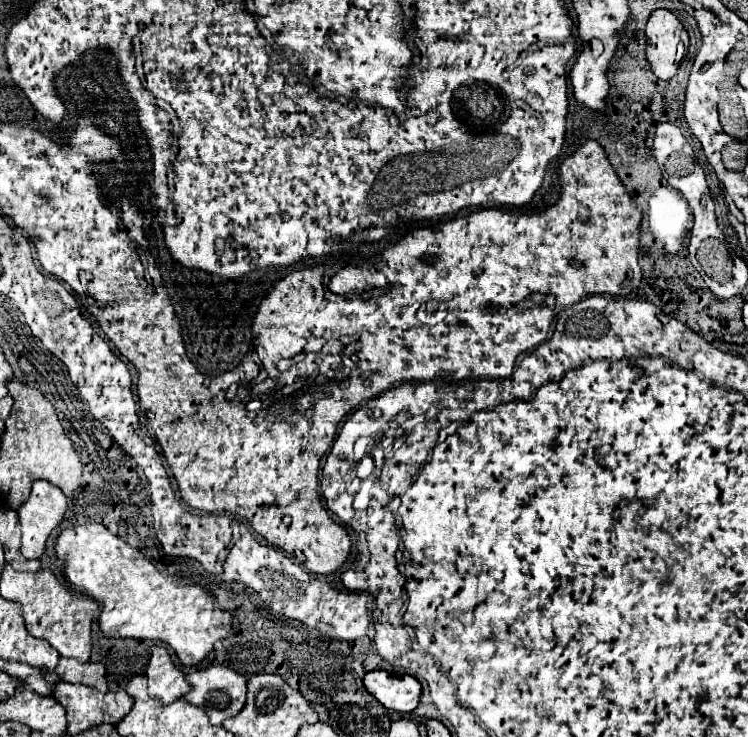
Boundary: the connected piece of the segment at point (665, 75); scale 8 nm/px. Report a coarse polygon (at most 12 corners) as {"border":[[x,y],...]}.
{"border":[[670,10],[646,24],[646,58],[660,80],[676,70],[688,32]]}

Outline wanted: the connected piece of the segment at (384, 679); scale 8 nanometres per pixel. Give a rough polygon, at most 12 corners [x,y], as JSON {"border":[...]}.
{"border":[[374,670],[366,690],[388,710],[414,712],[414,676]]}

